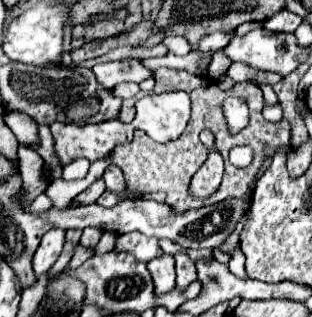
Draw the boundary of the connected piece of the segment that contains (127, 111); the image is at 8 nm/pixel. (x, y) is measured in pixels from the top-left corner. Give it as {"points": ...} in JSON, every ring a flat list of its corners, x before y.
{"points":[[140,92,140,94,136,94,134,98,128,98,128,100,122,102,122,114,120,114,120,120,122,120,122,122,132,122,132,120,134,120,134,104,136,104,136,100,140,100,142,96,144,96,144,92]]}

